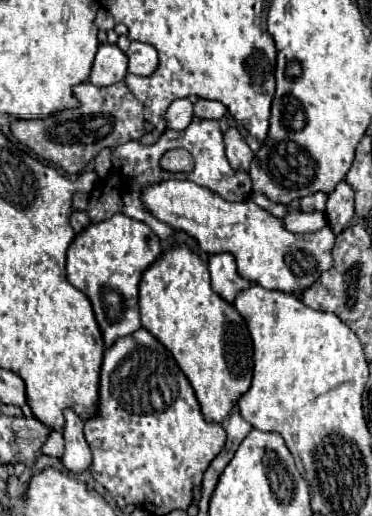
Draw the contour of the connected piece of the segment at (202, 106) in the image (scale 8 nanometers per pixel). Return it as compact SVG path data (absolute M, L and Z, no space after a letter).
M198 99L194 105L194 115L200 119L222 119L226 113L226 107L218 101L208 101L208 99Z

